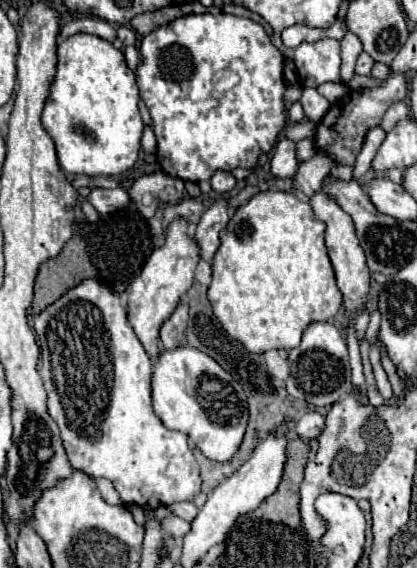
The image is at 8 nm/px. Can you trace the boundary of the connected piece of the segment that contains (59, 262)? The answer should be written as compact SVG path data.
M74 235L62 249L62 253L54 259L42 263L36 287L34 287L34 301L32 309L38 315L56 299L60 299L68 289L76 287L84 279L96 279L96 269L88 261L86 243L80 235Z

